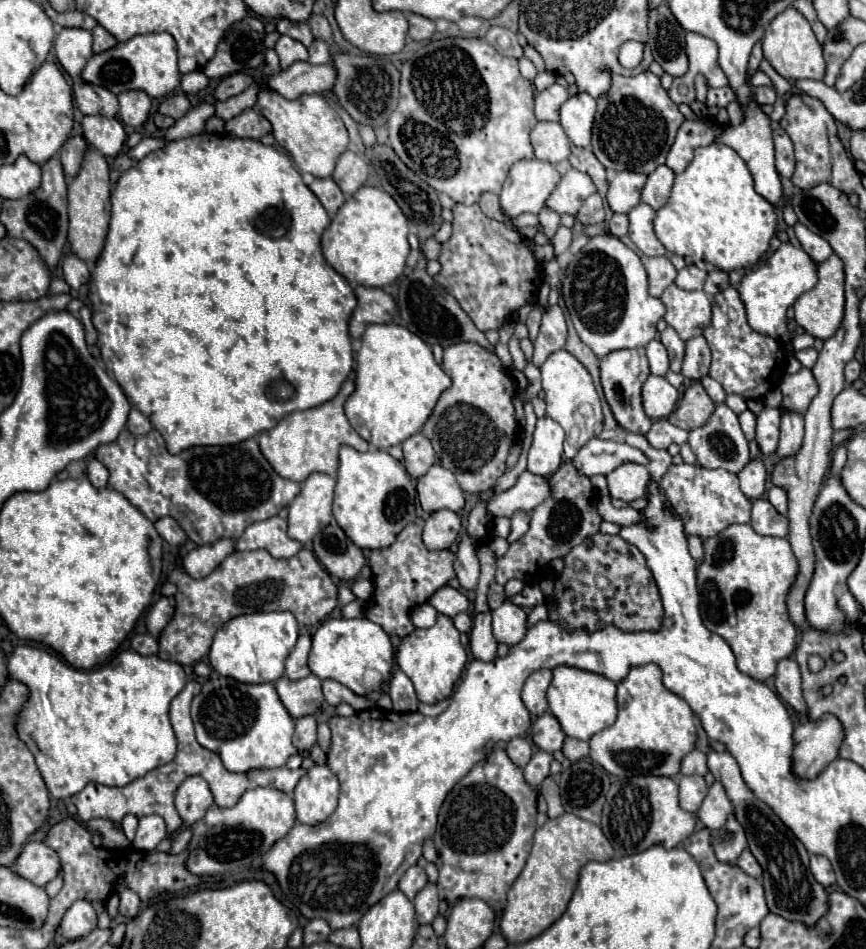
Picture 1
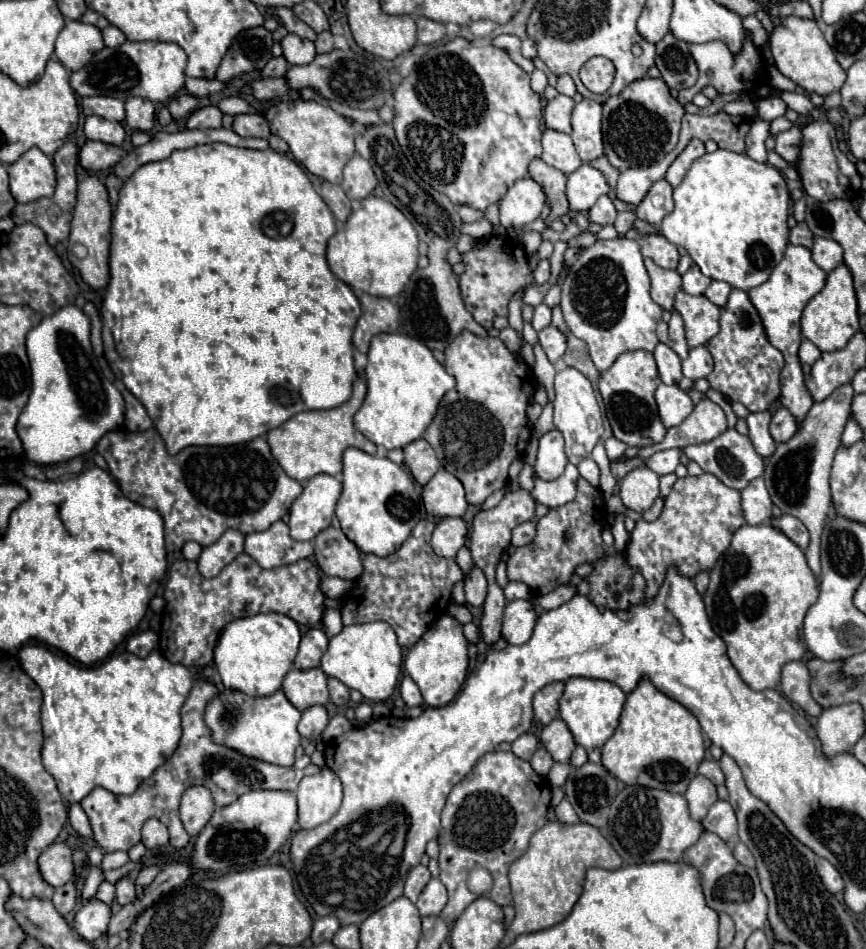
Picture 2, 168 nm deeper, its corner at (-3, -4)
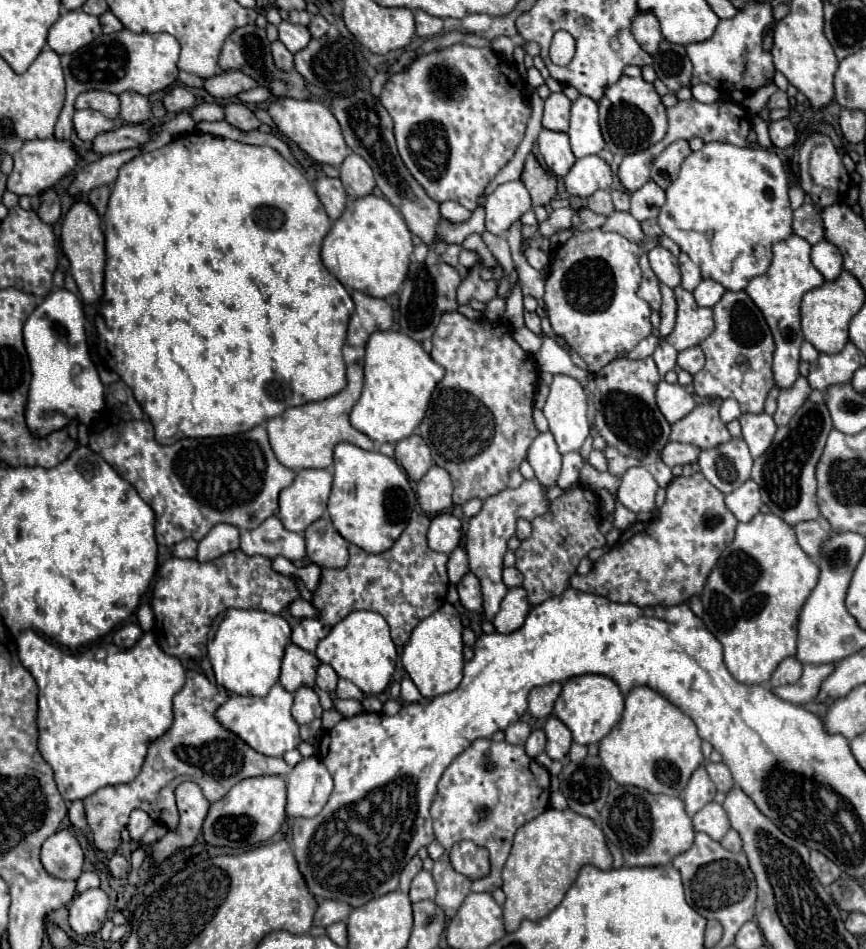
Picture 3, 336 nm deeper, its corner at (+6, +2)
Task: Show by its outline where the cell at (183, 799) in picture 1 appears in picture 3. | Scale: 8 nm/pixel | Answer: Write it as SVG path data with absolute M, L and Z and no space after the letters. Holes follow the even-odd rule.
M183 781L177 787L175 795L179 807L179 827L175 831L169 831L153 845L155 863L161 863L165 857L189 847L201 833L203 819L209 811L209 801L203 797L201 787L193 781Z

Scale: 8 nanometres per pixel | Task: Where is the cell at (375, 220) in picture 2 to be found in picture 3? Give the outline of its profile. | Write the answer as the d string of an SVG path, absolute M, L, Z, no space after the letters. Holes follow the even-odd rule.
M377 195L355 199L345 213L333 223L323 239L321 259L327 271L349 289L363 291L371 297L389 297L399 291L411 263L413 241L401 213Z

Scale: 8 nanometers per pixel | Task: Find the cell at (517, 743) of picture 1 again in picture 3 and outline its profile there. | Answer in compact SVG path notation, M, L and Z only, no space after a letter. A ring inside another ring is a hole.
M517 721L517 723L511 723L511 725L505 729L505 741L511 743L511 745L525 745L529 733L531 733L529 725L523 723L523 721Z

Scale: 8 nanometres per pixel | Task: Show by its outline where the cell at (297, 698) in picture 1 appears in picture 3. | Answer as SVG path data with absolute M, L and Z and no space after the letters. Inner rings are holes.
M289 645L289 647L285 649L279 683L281 683L283 689L287 689L287 691L291 691L291 693L297 691L299 687L311 687L311 689L319 695L323 709L331 709L331 707L333 707L333 701L331 701L329 693L321 691L321 689L315 685L317 669L319 669L319 659L317 659L313 653L303 651L301 647Z

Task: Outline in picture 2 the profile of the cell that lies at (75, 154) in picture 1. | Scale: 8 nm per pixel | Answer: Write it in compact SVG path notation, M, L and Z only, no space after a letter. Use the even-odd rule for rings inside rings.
M86 141L86 145L80 149L80 165L84 169L112 169L126 151L120 145L108 145L102 141Z

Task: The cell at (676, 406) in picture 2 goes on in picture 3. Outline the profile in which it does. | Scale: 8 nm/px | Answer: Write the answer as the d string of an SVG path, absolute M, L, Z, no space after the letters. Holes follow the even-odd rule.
M665 379L659 381L659 385L657 385L655 401L669 423L683 419L695 407L693 395L683 385L667 383Z

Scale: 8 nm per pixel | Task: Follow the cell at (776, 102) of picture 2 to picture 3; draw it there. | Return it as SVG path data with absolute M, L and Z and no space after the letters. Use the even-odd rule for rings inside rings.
M775 91L769 101L767 101L767 111L773 111L773 109L781 109L781 107L787 107L789 101L787 101L787 93L785 91Z

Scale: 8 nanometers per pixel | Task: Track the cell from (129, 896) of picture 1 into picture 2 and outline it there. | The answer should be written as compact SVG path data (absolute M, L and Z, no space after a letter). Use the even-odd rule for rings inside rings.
M122 877L118 883L116 883L116 899L120 905L126 905L126 903L132 903L134 901L134 881L130 877Z

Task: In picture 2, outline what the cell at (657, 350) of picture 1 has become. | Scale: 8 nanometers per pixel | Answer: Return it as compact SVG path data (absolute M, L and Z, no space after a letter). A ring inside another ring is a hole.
M658 343L658 347L654 349L654 359L658 363L660 377L666 385L676 385L684 377L680 367L680 357L668 345Z

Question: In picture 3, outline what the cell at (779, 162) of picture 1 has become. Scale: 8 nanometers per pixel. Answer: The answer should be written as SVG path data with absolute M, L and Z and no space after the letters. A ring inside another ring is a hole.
M779 119L779 121L769 123L769 135L771 135L771 141L775 147L785 149L795 141L797 131L795 131L795 125L791 123L791 119Z

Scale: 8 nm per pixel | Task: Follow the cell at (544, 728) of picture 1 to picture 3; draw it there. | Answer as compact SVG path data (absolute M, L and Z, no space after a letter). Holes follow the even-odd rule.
M551 715L543 727L545 735L547 735L547 747L545 747L545 753L551 757L551 759L557 759L561 761L567 753L569 753L569 747L571 747L571 731L555 717Z

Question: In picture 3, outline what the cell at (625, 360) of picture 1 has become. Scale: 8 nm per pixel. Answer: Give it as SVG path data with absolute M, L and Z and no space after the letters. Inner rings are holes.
M617 357L611 363L607 363L595 375L595 427L599 435L603 435L603 439L607 441L605 455L609 461L609 473L621 477L623 471L637 465L647 469L655 477L659 487L667 487L667 483L673 479L673 473L659 459L659 451L667 443L671 425L665 421L655 403L655 387L659 381L661 377L651 357Z

